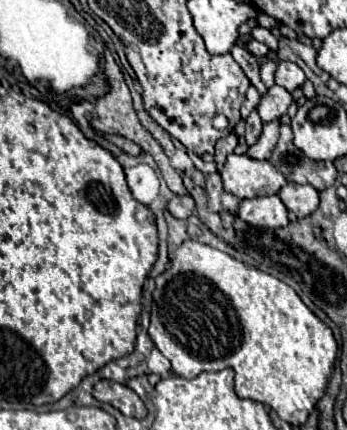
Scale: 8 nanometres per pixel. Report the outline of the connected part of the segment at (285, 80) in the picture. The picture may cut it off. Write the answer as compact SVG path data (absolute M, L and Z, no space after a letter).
M279 61L277 71L275 71L275 83L283 89L287 89L289 93L293 93L295 89L303 87L305 83L305 73L291 61Z

